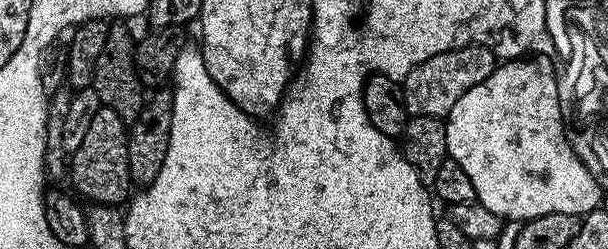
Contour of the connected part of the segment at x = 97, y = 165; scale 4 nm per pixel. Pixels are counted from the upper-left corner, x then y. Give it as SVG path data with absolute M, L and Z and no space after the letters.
M102 106L95 113L86 135L83 136L83 145L72 152L71 171L73 167L73 183L77 186L78 196L86 195L93 199L97 205L121 205L130 198L129 187L131 180L129 177L129 166L127 157L129 156L129 133L127 125L107 106Z

